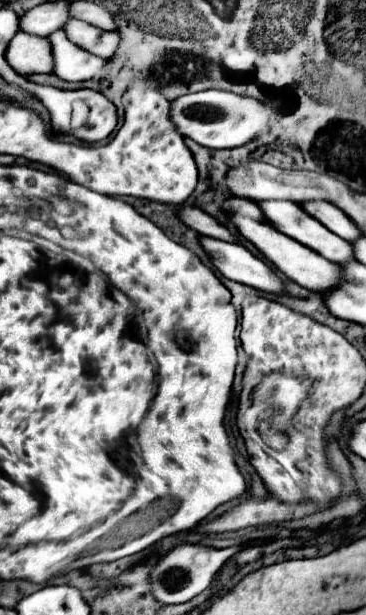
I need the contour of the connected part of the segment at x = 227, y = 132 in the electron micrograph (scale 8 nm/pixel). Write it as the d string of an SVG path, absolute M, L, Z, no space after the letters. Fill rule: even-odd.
M221 89L183 95L173 103L175 107L171 115L175 119L175 125L179 127L179 133L183 137L191 137L193 141L209 149L233 149L249 141L255 141L269 129L271 115L279 107L279 103L275 101L259 101L249 95L239 95Z

